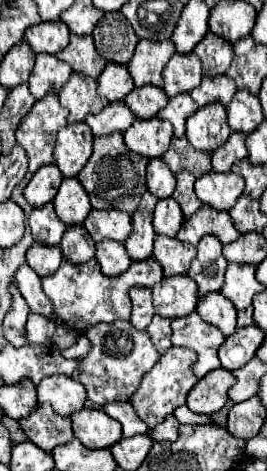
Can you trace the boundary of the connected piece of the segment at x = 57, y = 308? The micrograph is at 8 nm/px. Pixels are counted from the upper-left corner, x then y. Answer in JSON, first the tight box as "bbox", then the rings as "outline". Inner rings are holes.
{"bbox":[43,258,163,330],"outline":[[[147,258],[141,262],[131,262],[125,274],[117,278],[107,278],[101,274],[95,260],[89,260],[81,266],[69,264],[67,260],[61,262],[59,270],[53,276],[43,278],[43,292],[49,296],[53,304],[53,312],[61,322],[65,322],[73,330],[87,330],[99,322],[115,322],[115,320],[129,320],[131,314],[131,298],[129,290],[133,286],[153,288],[161,282],[163,270],[155,258]]]}

